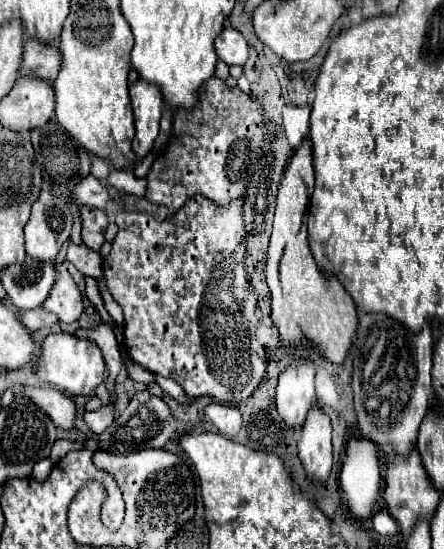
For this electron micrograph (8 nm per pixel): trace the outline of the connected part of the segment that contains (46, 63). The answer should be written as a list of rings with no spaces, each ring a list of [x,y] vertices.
[[[25,41],[23,65],[19,75],[33,75],[47,81],[55,81],[61,67],[59,45],[41,45],[41,41]]]

